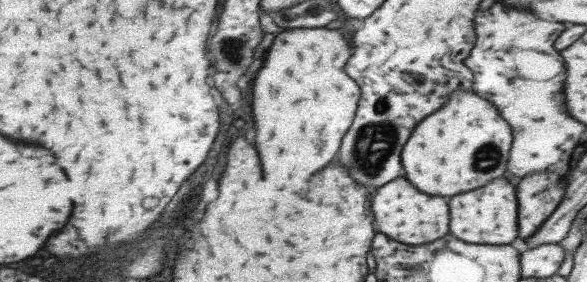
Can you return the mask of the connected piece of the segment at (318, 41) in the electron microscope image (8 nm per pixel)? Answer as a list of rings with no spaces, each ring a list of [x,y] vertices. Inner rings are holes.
[[[296,28],[274,38],[252,82],[254,148],[264,180],[284,182],[290,174],[308,178],[334,158],[360,100],[360,88],[342,72],[348,56],[350,48],[336,30]]]

